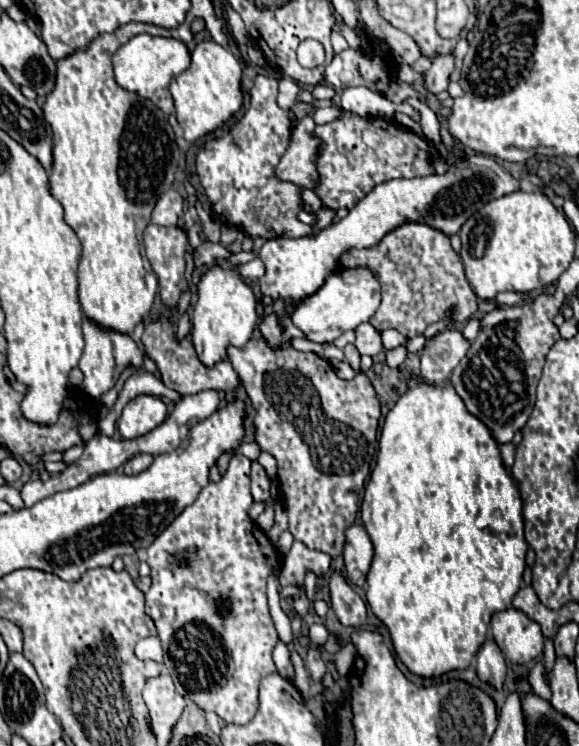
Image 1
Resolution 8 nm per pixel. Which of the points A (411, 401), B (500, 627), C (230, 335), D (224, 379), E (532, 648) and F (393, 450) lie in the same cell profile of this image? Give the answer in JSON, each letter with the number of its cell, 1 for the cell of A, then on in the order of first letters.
{"A":1,"B":2,"C":3,"D":4,"E":2,"F":1}

